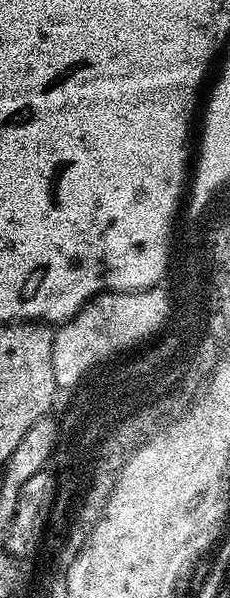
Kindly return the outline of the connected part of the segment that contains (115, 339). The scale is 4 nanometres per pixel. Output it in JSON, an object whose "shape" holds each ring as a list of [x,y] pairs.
{"shape":[[[155,286],[142,292],[102,292],[98,296],[93,296],[73,318],[57,325],[52,342],[52,374],[56,374],[56,382],[59,384],[62,380],[74,380],[81,385],[87,379],[85,376],[93,368],[100,367],[105,360],[110,360],[121,352],[129,353],[138,348],[137,344],[145,345],[151,338],[157,337],[167,327],[172,316],[172,296],[170,298],[164,289],[165,287]]]}

